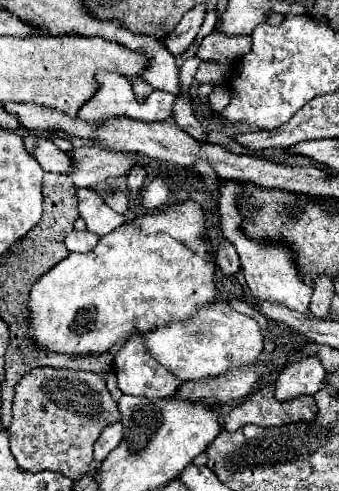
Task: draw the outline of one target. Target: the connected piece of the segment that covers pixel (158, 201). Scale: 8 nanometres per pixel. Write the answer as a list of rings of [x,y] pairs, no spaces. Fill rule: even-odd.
[[[154,179],[152,183],[148,183],[140,191],[140,203],[150,211],[168,207],[168,203],[170,203],[170,185],[162,179]]]

